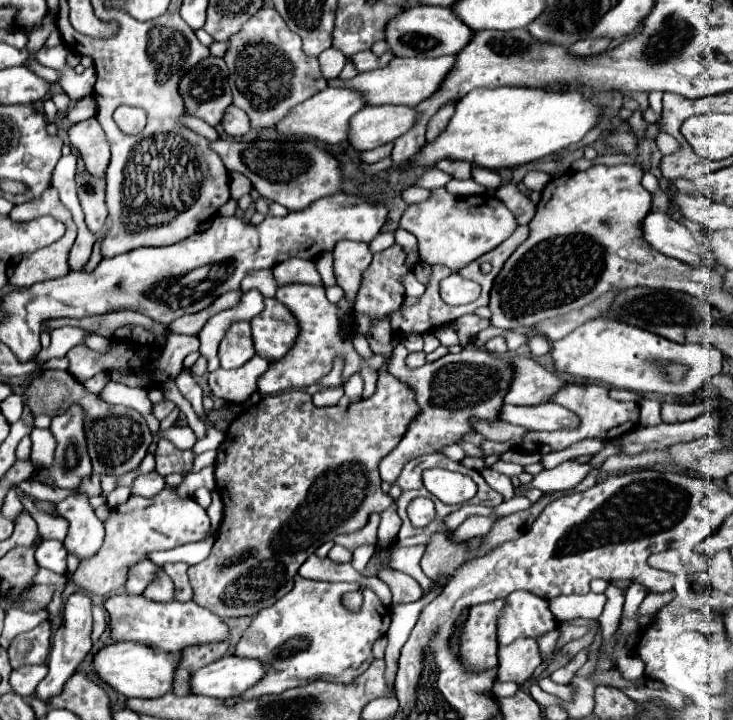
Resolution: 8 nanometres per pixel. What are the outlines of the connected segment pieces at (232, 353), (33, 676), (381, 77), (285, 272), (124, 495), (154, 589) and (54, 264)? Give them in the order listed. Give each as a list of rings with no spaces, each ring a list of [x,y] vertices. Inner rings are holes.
[[[246,321],[232,325],[232,329],[228,329],[228,333],[224,335],[224,341],[220,341],[220,347],[218,347],[220,365],[224,369],[234,369],[250,361],[254,355],[256,351],[250,335],[250,325]]]
[[[30,665],[24,669],[14,669],[10,675],[10,685],[20,697],[32,697],[36,685],[38,685],[38,675],[46,675],[48,667],[46,665]]]
[[[444,55],[438,59],[426,59],[426,57],[394,57],[386,67],[376,69],[376,71],[368,71],[368,73],[360,73],[350,81],[340,81],[340,79],[332,79],[328,81],[328,85],[336,85],[336,87],[348,87],[348,89],[356,89],[362,91],[366,101],[370,105],[412,105],[416,107],[418,103],[422,103],[424,99],[432,97],[442,81],[446,79],[446,75],[452,71],[456,63],[454,55]]]
[[[290,257],[282,263],[278,263],[274,269],[274,277],[276,277],[278,285],[296,283],[296,281],[300,281],[300,283],[322,283],[314,263],[308,259],[298,259],[298,257]]]
[[[116,487],[116,489],[106,497],[106,499],[108,499],[108,507],[120,505],[120,503],[128,501],[128,497],[130,497],[130,487]]]
[[[168,575],[160,577],[160,581],[154,581],[154,585],[144,591],[144,597],[152,599],[152,601],[162,601],[162,603],[172,601],[174,599],[174,585],[168,579]]]
[[[58,241],[48,249],[26,253],[8,261],[8,281],[18,289],[32,287],[38,281],[64,277],[70,269],[66,263],[68,243]]]

